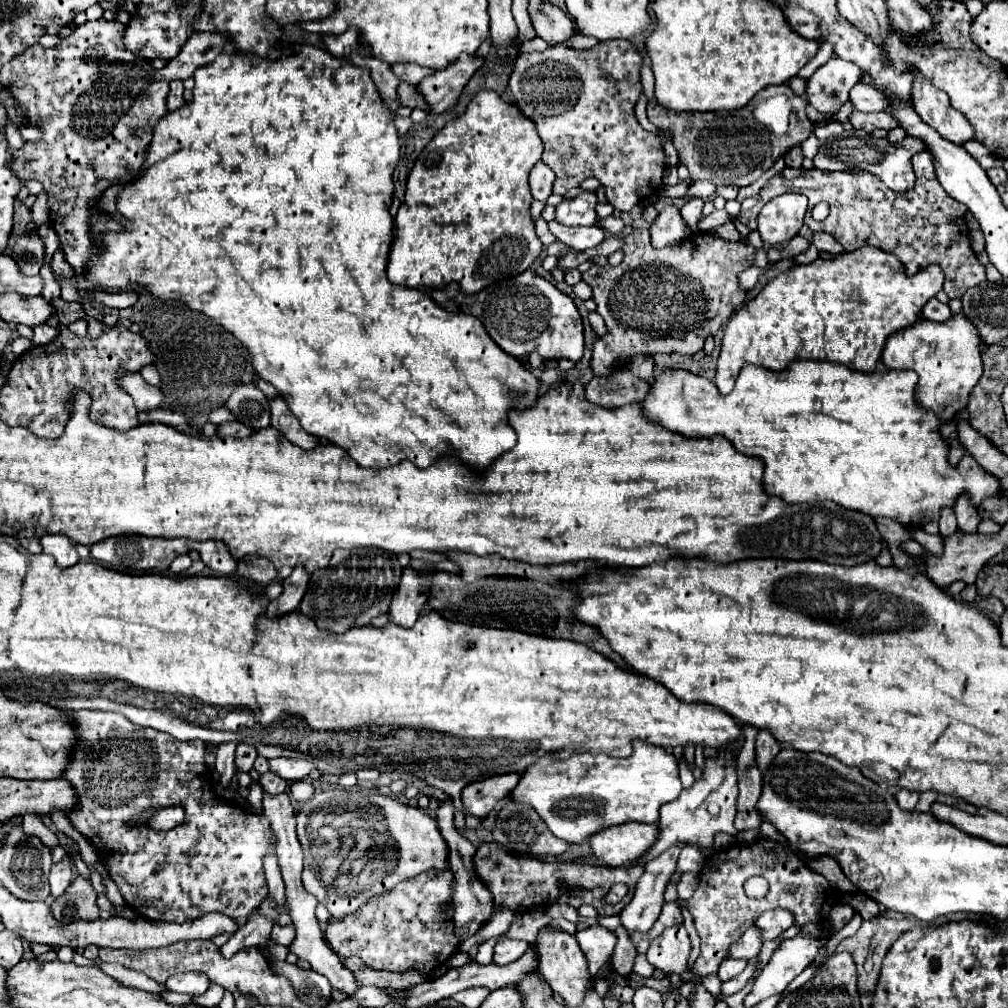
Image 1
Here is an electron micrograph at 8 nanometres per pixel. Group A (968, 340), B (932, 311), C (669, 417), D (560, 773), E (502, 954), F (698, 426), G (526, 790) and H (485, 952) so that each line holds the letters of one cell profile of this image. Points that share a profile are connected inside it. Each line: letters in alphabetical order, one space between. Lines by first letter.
A
B
C F
D G
E
H

